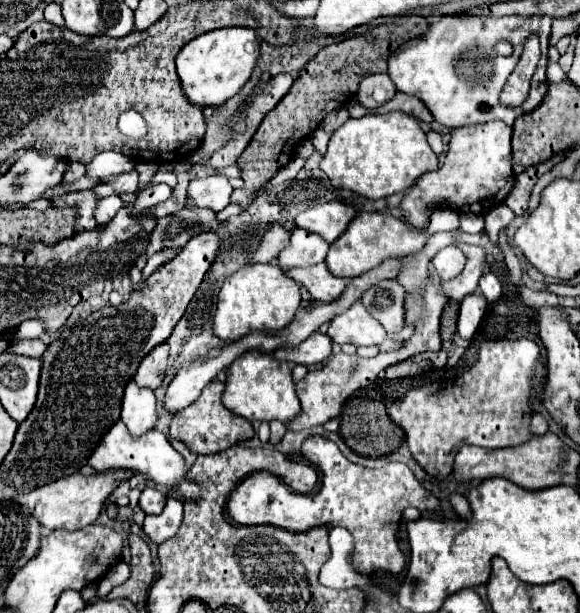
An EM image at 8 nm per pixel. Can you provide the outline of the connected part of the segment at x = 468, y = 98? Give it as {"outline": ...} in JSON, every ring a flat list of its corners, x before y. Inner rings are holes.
{"outline":[[453,17,453,23,441,19,429,25,427,33,401,45,389,57,387,75,397,91,419,97,443,127,457,129,491,119,501,119,511,127,519,115,531,113,543,101,543,97,527,97,525,103,515,109,499,103,499,93,519,63,523,45,531,33,539,35,541,45,549,45,551,17],[497,41,509,41,513,53,509,57,497,55]]}

